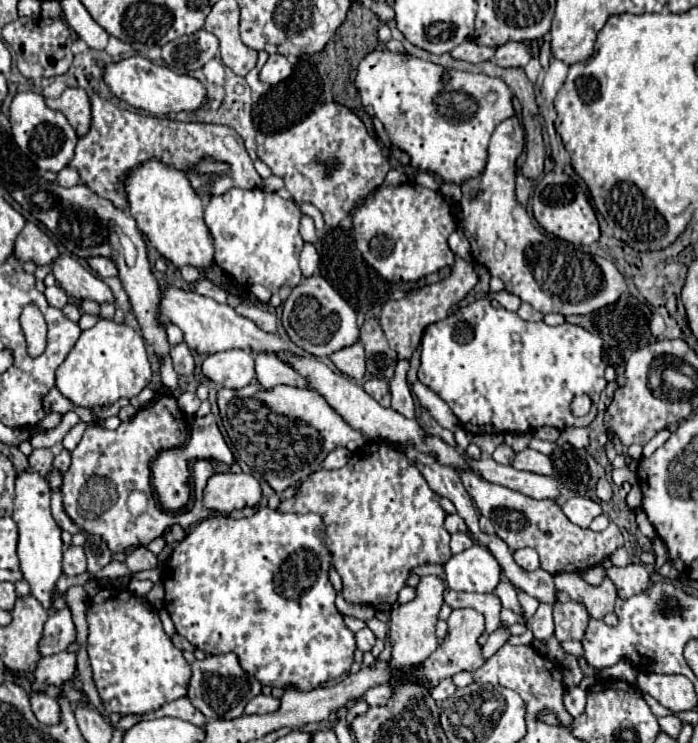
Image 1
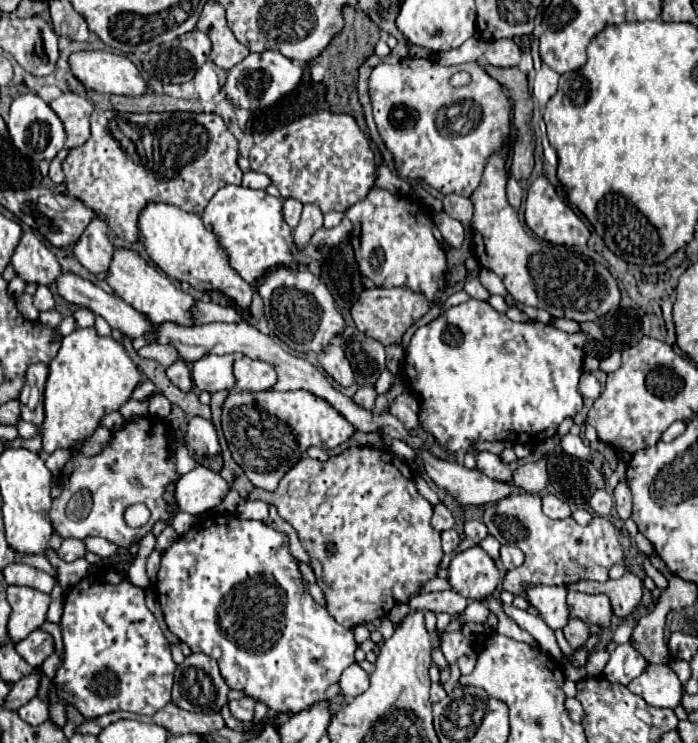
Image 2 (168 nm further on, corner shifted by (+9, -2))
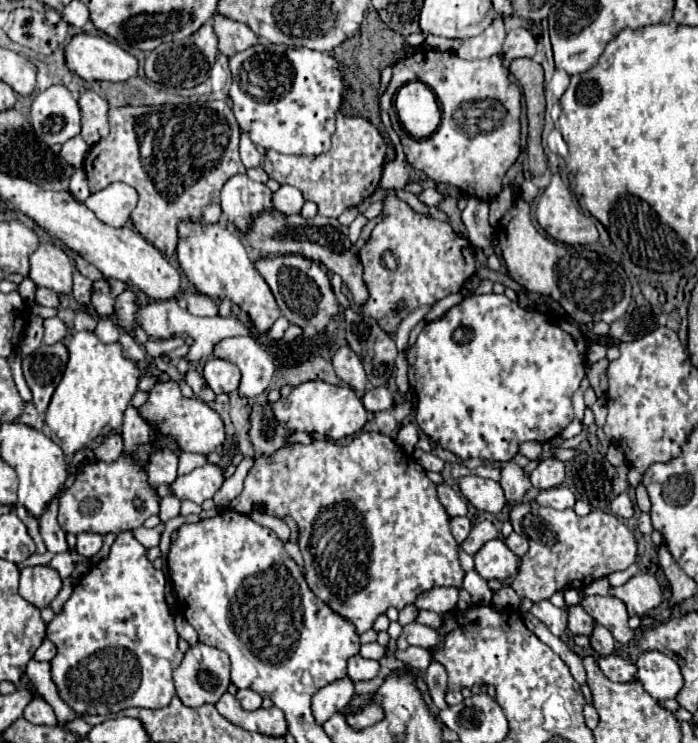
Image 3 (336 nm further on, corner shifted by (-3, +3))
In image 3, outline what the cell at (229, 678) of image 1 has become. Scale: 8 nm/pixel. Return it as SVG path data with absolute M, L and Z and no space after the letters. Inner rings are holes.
M196 643L186 651L182 665L174 671L174 683L176 683L176 695L180 697L184 705L188 707L200 707L206 703L216 705L232 683L230 681L230 659L224 651L216 647Z

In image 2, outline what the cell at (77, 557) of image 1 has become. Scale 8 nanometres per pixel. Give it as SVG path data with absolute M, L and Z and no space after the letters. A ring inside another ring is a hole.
M66 538L58 550L58 556L66 562L74 562L78 558L84 558L86 556L86 548L84 548L84 542L78 540L78 538Z

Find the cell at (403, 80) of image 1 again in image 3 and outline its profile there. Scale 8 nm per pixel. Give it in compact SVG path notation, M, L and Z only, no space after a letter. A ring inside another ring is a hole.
M417 50L394 63L392 79L380 97L380 107L388 111L392 127L402 141L406 161L416 171L426 173L436 183L454 185L462 193L482 201L492 201L500 193L502 179L520 153L522 109L522 93L518 85L508 79L508 69L500 55L464 61L454 52ZM410 81L422 81L440 101L442 121L426 139L414 139L404 131L394 109L396 91Z

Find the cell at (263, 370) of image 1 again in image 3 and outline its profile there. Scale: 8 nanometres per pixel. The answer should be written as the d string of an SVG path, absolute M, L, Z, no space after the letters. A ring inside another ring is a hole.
M252 337L226 339L216 347L214 357L228 359L242 371L238 393L242 397L256 397L266 391L274 375L274 359Z

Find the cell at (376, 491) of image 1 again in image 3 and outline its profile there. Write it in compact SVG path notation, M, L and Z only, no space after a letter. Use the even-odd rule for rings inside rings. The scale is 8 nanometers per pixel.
M368 431L368 433L362 433L358 435L350 445L336 445L332 441L318 441L314 439L312 445L300 445L300 443L294 443L290 447L284 447L280 451L276 451L276 455L272 455L272 459L260 459L256 457L254 459L254 465L252 469L248 471L246 479L244 479L244 489L242 493L232 501L232 509L234 511L240 511L240 513L248 513L248 503L250 507L252 505L262 505L270 515L276 515L276 517L282 517L282 515L290 515L298 529L300 529L300 541L298 541L298 547L304 555L304 561L306 561L306 581L308 585L312 587L312 591L324 601L328 603L336 613L348 617L354 621L356 625L356 631L358 633L364 633L368 629L372 629L372 623L378 615L384 615L388 607L396 607L396 609L402 609L406 607L408 603L414 603L420 593L424 591L430 591L432 587L442 587L442 585L454 585L454 587L460 587L462 583L462 577L464 577L464 571L460 567L460 561L458 561L458 543L456 539L452 537L450 533L450 517L446 515L440 499L438 499L438 493L436 493L436 485L428 479L426 471L422 469L420 463L416 463L416 459L408 453L404 453L390 437L382 435L382 433L374 433L374 431Z

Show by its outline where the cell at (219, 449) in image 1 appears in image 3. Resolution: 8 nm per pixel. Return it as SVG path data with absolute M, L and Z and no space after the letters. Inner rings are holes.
M174 381L158 383L148 393L148 401L138 411L148 423L156 423L164 435L170 433L178 441L182 451L206 455L210 451L218 451L224 443L224 423L222 423L220 415L200 399L186 399L180 393L178 383L174 383Z

